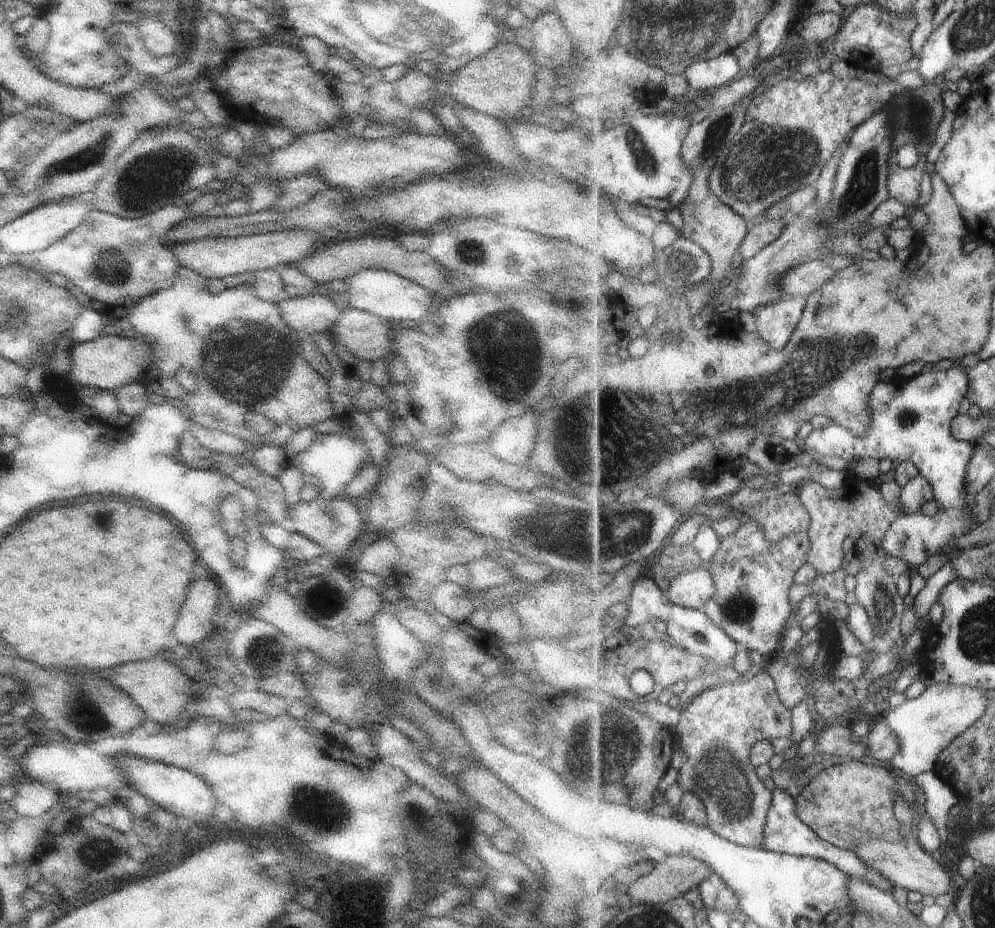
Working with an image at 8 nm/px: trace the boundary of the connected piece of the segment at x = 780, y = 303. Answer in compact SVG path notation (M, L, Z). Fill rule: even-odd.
M808 296L781 297L760 306L753 314L755 330L773 350L781 350L792 337L804 313Z

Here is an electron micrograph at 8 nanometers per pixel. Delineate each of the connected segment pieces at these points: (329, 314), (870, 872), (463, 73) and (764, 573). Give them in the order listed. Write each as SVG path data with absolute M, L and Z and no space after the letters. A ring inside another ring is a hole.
M316 293L292 299L286 297L278 307L283 322L296 332L299 339L317 332L330 332L341 314L336 301Z
M777 788L773 790L774 799L772 808L769 809L768 820L765 825L764 837L758 846L759 849L775 851L776 853L785 853L788 855L797 855L800 857L812 856L818 859L825 859L827 862L838 866L847 875L859 877L866 880L869 884L880 888L882 891L894 889L894 884L873 870L855 851L845 850L837 845L823 840L810 826L807 826L796 811L796 800L788 791L782 791Z
M499 41L485 54L466 62L449 76L450 99L509 124L524 117L523 112L529 109L536 67L530 54L517 43Z
M748 521L741 524L735 532L722 539L719 552L708 565L718 590L712 599L706 601L701 610L705 611L711 620L721 625L721 628L732 636L741 648L759 652L766 661L774 658L779 654L784 632L788 628L787 624L794 611L794 603L789 600L789 588L795 582L797 570L806 563L809 549L810 534L808 532L796 531L778 543L770 543L758 523Z

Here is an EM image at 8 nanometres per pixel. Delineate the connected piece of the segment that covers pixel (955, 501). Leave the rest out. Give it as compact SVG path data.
M957 364L944 371L922 370L899 384L879 381L869 395L870 423L862 435L833 422L826 428L813 430L801 443L817 464L821 458L838 456L847 460L869 457L879 462L889 458L911 461L918 466L920 474L933 487L940 512L935 517L921 513L897 517L882 542L885 552L905 561L909 572L925 564L929 555L938 553L953 536L957 538L975 528L972 526L975 496L966 489L966 474L976 446L973 442L957 440L952 435L955 416L951 416L957 414L953 412L953 400L967 398L969 382L968 372Z

